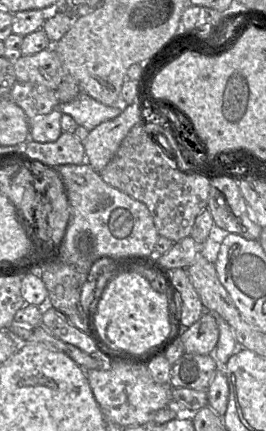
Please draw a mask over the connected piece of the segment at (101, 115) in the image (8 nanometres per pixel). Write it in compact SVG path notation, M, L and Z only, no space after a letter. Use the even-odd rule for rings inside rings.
M85 92L80 94L71 102L60 103L58 109L63 114L68 114L88 131L93 130L102 122L116 118L126 106L111 107L95 100Z

